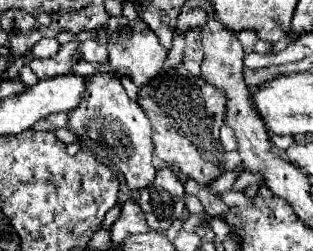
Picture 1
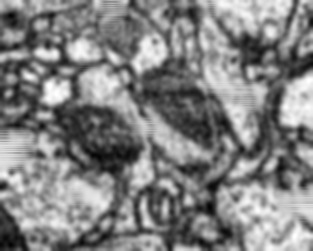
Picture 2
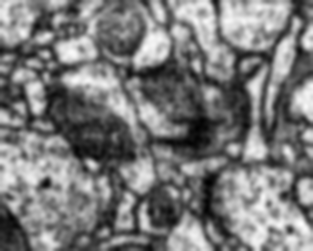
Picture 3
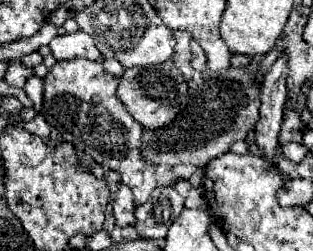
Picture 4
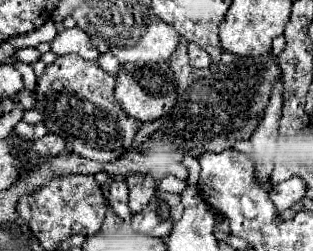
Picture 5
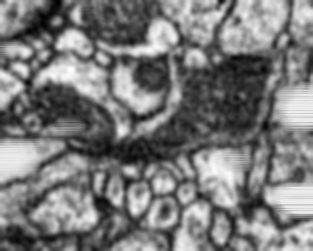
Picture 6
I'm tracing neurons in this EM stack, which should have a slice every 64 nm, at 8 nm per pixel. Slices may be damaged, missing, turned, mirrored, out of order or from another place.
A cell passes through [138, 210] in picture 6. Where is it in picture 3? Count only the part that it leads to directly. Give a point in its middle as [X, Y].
[98, 116]

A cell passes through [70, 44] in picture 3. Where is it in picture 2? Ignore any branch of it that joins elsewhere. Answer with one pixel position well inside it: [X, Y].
[84, 50]

